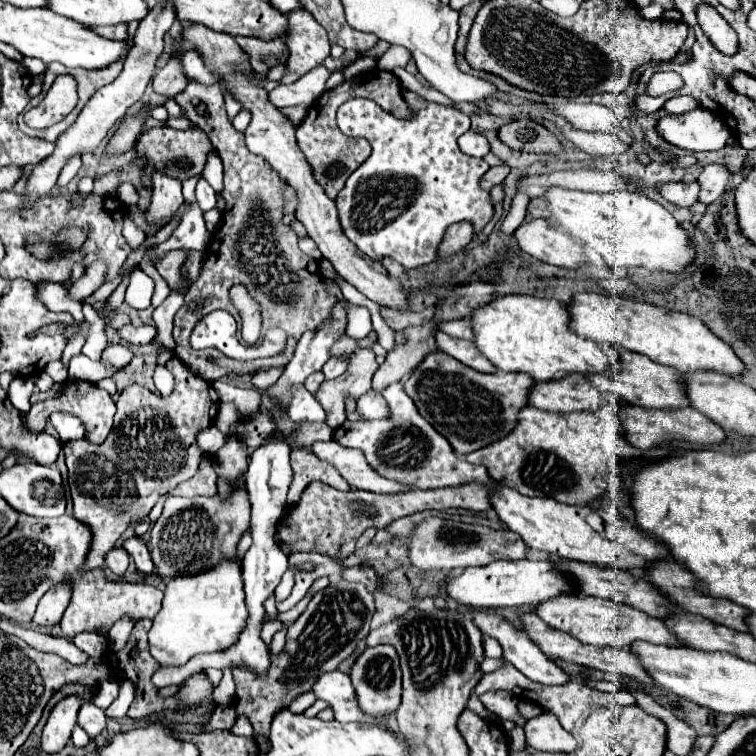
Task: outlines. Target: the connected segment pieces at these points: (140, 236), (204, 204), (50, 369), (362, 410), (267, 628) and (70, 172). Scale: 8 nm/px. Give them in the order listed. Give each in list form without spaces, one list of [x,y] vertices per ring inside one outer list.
[[[129,215],[125,216],[125,226],[123,226],[122,233],[123,236],[125,236],[125,240],[127,240],[127,244],[129,244],[133,250],[137,250],[137,248],[145,242],[143,230],[139,230],[139,228],[133,224],[133,220],[131,220]]]
[[[199,178],[197,188],[195,188],[195,196],[197,196],[197,204],[199,204],[199,208],[203,212],[215,208],[215,204],[217,204],[217,194],[215,194],[215,190],[211,188],[211,184],[205,178]]]
[[[49,362],[49,366],[45,366],[45,372],[55,380],[55,382],[63,382],[67,378],[67,370],[63,368],[63,364],[57,362]]]
[[[367,392],[363,394],[359,400],[357,400],[357,408],[355,412],[359,416],[365,416],[365,420],[373,420],[373,418],[383,418],[387,412],[385,412],[385,400],[381,394],[375,394],[375,392]]]
[[[280,621],[266,622],[261,631],[261,639],[269,646],[273,635],[281,629],[287,629],[287,627],[287,625]]]
[[[81,155],[71,158],[71,160],[69,160],[69,162],[63,167],[61,174],[59,175],[57,185],[67,185],[69,181],[71,181],[73,177],[76,176],[80,163],[82,163]]]

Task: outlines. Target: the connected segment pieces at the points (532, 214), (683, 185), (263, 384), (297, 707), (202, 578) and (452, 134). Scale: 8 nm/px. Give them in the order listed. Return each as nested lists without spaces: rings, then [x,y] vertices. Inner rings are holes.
[[[533,198],[527,206],[527,216],[529,218],[551,218],[551,212],[547,210],[545,198]]]
[[[697,180],[693,182],[671,182],[661,186],[661,194],[665,200],[677,204],[677,206],[693,206],[697,204],[697,194],[701,192],[701,186]]]
[[[275,366],[275,368],[269,368],[269,370],[265,370],[265,372],[255,372],[251,382],[253,382],[255,388],[265,390],[269,384],[273,384],[273,382],[281,376],[281,372],[283,372],[283,366]]]
[[[305,692],[303,696],[297,696],[293,702],[291,702],[291,706],[289,706],[289,710],[291,712],[303,712],[305,708],[309,708],[311,704],[315,702],[315,696],[313,696],[313,692]]]
[[[223,560],[213,570],[191,578],[175,578],[167,584],[163,608],[149,630],[149,652],[159,666],[183,666],[203,652],[227,650],[247,620],[241,566]]]
[[[405,90],[403,98],[411,110],[409,118],[397,118],[381,110],[381,106],[377,106],[369,98],[351,98],[337,110],[337,126],[342,133],[367,138],[373,146],[371,156],[347,178],[343,190],[337,194],[337,210],[345,236],[375,262],[383,262],[385,256],[415,256],[417,250],[413,244],[409,244],[409,240],[423,240],[425,264],[429,264],[435,258],[445,230],[451,224],[471,220],[475,224],[475,232],[479,232],[493,216],[489,192],[483,192],[479,188],[479,180],[489,170],[489,164],[483,158],[467,156],[457,146],[457,138],[471,126],[469,116],[459,110],[425,100],[413,90]]]

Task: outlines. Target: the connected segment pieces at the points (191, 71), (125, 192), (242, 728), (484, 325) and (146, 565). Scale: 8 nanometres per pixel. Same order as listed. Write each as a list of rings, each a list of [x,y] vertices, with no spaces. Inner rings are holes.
[[[185,50],[183,56],[181,56],[181,62],[183,62],[183,68],[185,68],[187,78],[193,78],[193,80],[203,82],[203,84],[219,82],[219,78],[205,68],[203,60],[199,58],[199,54],[195,50]]]
[[[125,182],[125,184],[121,184],[119,186],[119,190],[117,190],[117,196],[119,196],[119,200],[123,202],[123,204],[135,204],[137,200],[139,200],[139,194],[137,194],[137,190],[135,190],[135,186],[133,184],[129,184],[129,182]]]
[[[239,716],[235,726],[231,728],[231,732],[237,734],[237,736],[253,736],[253,726],[251,726],[251,722],[245,716]]]
[[[505,294],[475,308],[469,316],[477,350],[503,372],[527,372],[533,380],[557,380],[569,372],[607,372],[615,370],[609,356],[591,340],[569,330],[567,308],[535,294]]]
[[[131,536],[123,542],[123,548],[129,552],[129,556],[133,558],[139,572],[143,572],[143,574],[153,572],[153,562],[151,562],[151,556],[149,556],[149,548],[147,548],[147,542],[143,538]]]

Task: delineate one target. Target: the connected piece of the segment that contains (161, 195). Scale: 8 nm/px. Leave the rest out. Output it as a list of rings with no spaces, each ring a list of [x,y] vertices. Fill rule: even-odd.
[[[153,170],[151,182],[153,182],[153,198],[151,198],[147,222],[149,224],[167,224],[171,220],[171,216],[177,212],[177,208],[183,204],[181,180],[169,178],[167,174]]]

